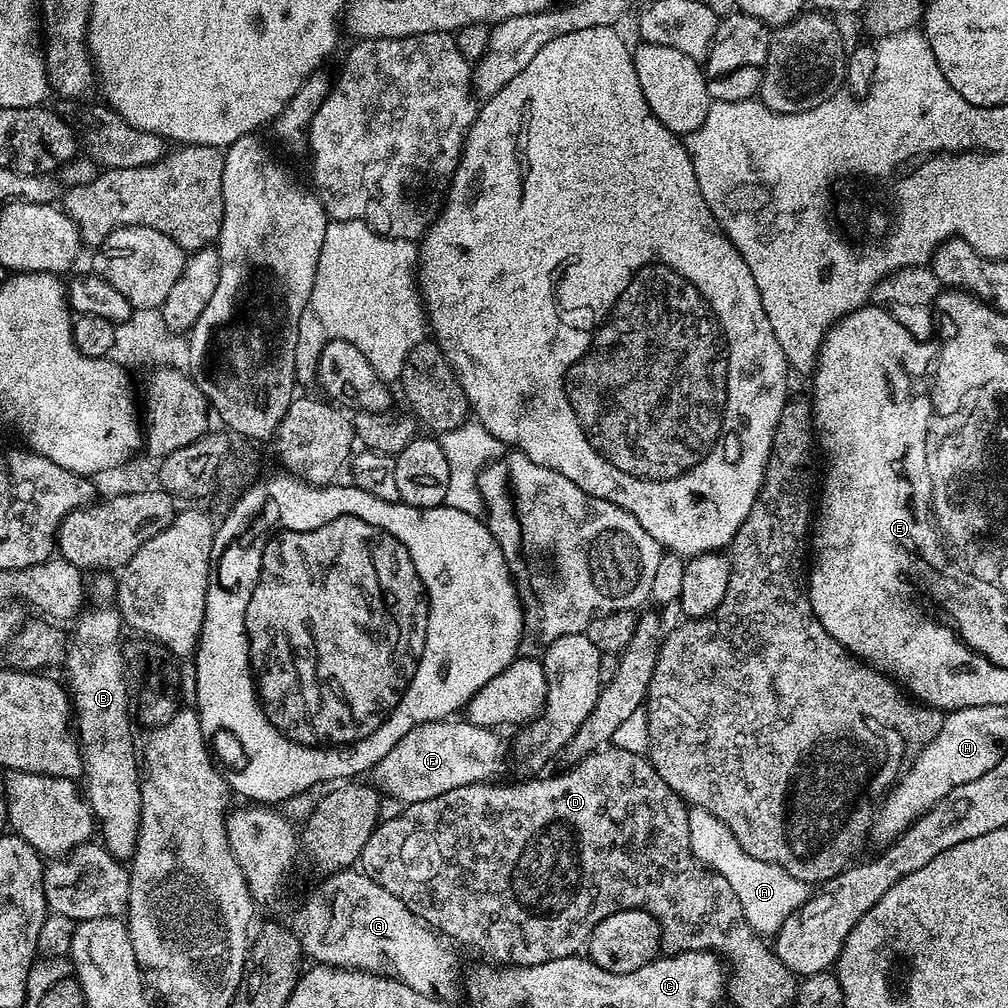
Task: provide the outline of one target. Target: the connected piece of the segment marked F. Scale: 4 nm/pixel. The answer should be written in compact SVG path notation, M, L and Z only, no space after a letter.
M467 718L431 720L419 724L371 769L371 783L385 797L393 796L409 805L426 798L438 798L438 794L458 790L458 786L491 781L504 760L504 744L500 741L500 734L491 728L471 724Z

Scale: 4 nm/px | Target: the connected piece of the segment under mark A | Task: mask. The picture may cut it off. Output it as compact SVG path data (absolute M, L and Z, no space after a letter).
M693 807L688 814L688 825L692 853L701 864L722 874L722 878L730 882L730 890L734 890L742 906L744 920L756 932L774 934L792 912L808 901L810 885L805 880L794 878L794 874L782 870L777 864L762 862L746 854L732 831L705 808Z

